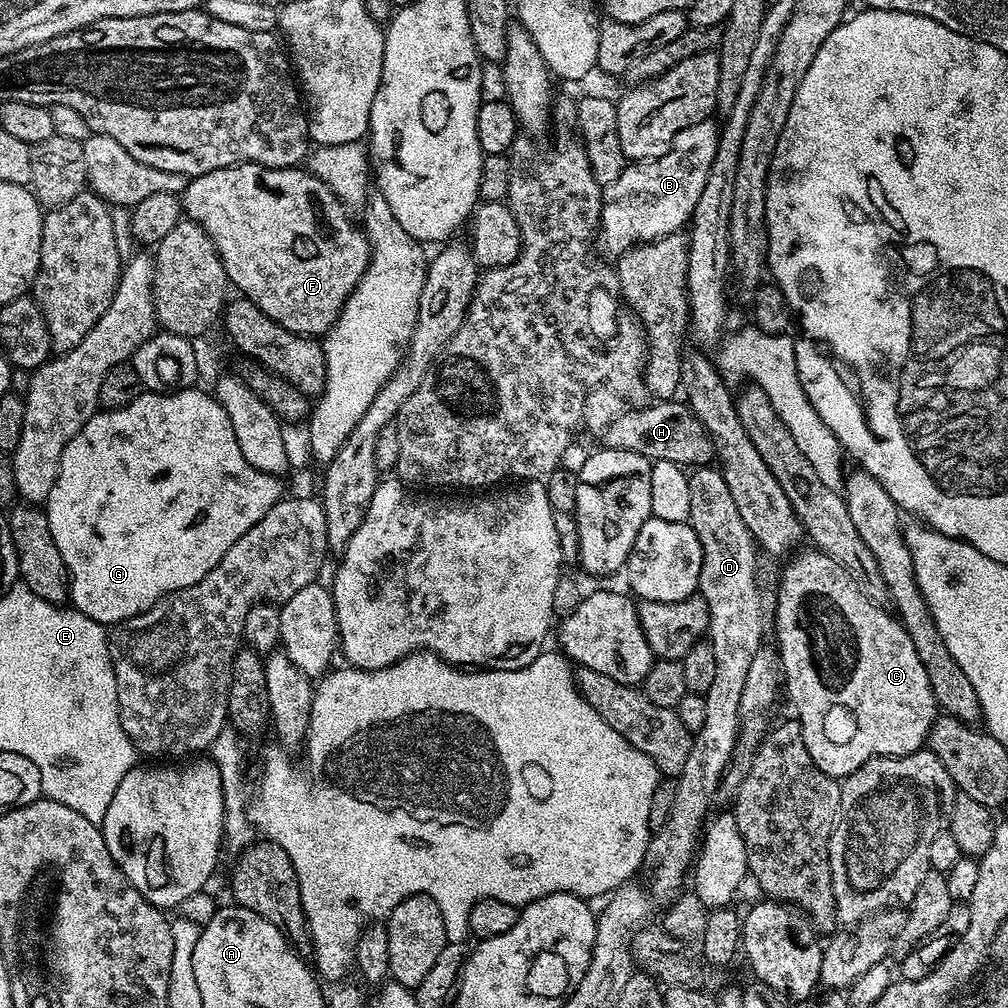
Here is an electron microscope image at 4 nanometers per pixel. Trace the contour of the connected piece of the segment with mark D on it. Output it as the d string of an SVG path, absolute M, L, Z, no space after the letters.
M700 466L688 476L690 488L690 514L688 520L691 523L692 529L698 534L698 542L702 546L702 570L700 571L700 587L698 589L699 595L706 598L706 606L710 610L710 622L708 623L708 630L706 633L707 639L710 641L712 649L714 650L714 682L710 682L710 690L703 693L704 701L706 702L706 723L702 726L702 730L698 730L692 737L692 745L690 746L690 754L686 754L686 766L682 766L682 774L675 781L676 793L672 796L672 805L668 808L668 821L661 826L660 829L655 829L654 835L648 841L648 854L646 857L647 863L652 863L652 877L646 880L646 888L650 893L653 901L666 900L665 902L676 901L680 897L682 889L685 887L684 875L689 875L690 869L694 864L694 857L698 852L698 845L702 840L702 833L706 828L706 821L709 819L708 807L712 804L712 799L716 796L716 791L720 788L720 780L725 779L726 773L729 771L730 765L728 763L732 760L732 755L736 752L736 739L742 736L742 725L740 722L740 703L742 702L742 688L746 686L746 674L750 671L750 661L753 660L754 654L758 654L758 650L762 647L762 641L765 639L766 633L762 630L762 610L760 609L760 599L758 598L758 586L756 585L756 562L758 559L758 545L753 539L750 530L747 529L746 523L742 520L738 509L735 505L733 495L730 494L730 489L726 486L726 478L719 467L716 466Z

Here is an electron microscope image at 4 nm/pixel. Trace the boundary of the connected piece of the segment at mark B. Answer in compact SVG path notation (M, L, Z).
M709 118L698 122L694 126L686 126L674 138L670 150L653 160L634 160L631 164L640 168L640 176L636 176L636 184L648 192L648 208L640 204L640 220L624 220L624 224L616 224L616 228L632 228L632 241L636 244L636 236L648 236L651 240L658 240L661 236L670 236L681 231L680 227L687 225L692 218L694 206L698 206L698 194L702 194L702 186L706 186L706 174L710 170L710 162L714 162L714 154L718 146L718 124Z

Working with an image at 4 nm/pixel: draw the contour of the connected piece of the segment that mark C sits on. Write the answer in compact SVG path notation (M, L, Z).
M819 550L804 551L797 551L787 561L789 564L783 565L780 573L780 589L776 592L774 637L776 636L777 642L775 641L775 643L778 645L780 654L786 696L788 692L793 706L796 707L797 713L795 712L795 715L802 726L804 745L806 750L810 750L810 758L814 758L814 766L818 766L818 770L822 770L830 777L843 778L854 774L856 770L866 762L873 760L875 756L908 756L911 752L921 751L925 747L928 731L936 721L938 705L930 690L926 670L922 666L922 662L918 662L918 650L914 650L914 642L910 642L904 625L900 623L899 619L891 611L888 613L887 607L875 604L870 598L866 598L866 594L862 594L858 582L854 582L854 578L850 578L850 574L846 574L846 570L842 570L842 566L838 566L838 562L834 562L834 558L830 558L825 552Z

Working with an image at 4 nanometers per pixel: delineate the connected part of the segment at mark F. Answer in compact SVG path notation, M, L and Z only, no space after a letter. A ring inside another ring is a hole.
M234 164L231 168L219 168L213 172L207 172L201 176L193 176L189 179L187 188L182 193L182 212L187 219L201 224L206 234L212 239L216 247L216 253L220 255L220 261L224 267L224 273L228 275L228 283L233 289L237 288L243 299L254 302L262 314L266 314L278 326L290 330L296 336L307 336L309 338L323 337L331 330L336 319L344 311L344 303L347 302L349 294L358 286L358 282L364 277L364 271L368 269L368 258L370 245L367 235L359 227L352 225L349 209L341 200L332 193L330 186L326 186L317 176L300 168L272 168L263 164Z

